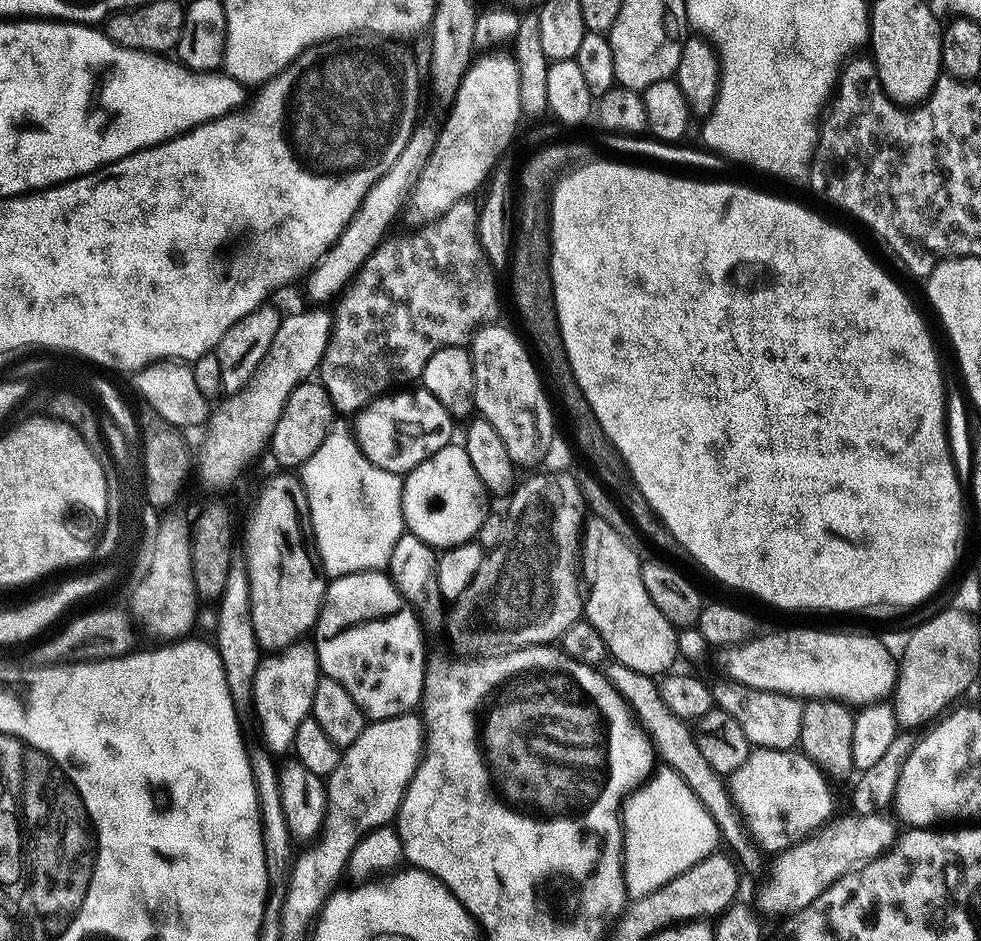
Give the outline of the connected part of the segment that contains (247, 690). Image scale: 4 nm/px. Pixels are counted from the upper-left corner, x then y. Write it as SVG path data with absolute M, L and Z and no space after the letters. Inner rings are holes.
M234 558L231 562L229 577L226 580L226 590L218 601L218 618L216 620L216 640L214 647L222 662L223 674L231 702L237 717L251 713L254 678L257 666L262 659L261 647L254 634L253 622L250 618L249 580L243 559Z

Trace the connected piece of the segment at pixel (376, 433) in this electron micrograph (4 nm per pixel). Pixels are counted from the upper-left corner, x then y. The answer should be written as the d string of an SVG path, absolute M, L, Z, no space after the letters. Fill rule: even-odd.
M423 386L415 390L396 390L372 401L354 416L354 435L367 463L383 472L407 474L438 450L453 443L454 417Z

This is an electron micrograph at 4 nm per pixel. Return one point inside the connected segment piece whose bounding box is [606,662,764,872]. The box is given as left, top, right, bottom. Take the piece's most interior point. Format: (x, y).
(672, 739)

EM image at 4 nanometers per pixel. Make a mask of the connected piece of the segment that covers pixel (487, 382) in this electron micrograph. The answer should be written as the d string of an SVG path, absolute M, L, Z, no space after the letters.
M485 327L470 346L474 370L475 411L486 422L490 422L494 430L498 430L498 438L502 438L506 454L510 454L513 464L521 469L532 468L547 458L548 451L552 448L552 439L556 436L552 404L544 393L544 384L540 381L541 369L529 345L524 345L508 328L492 327Z

